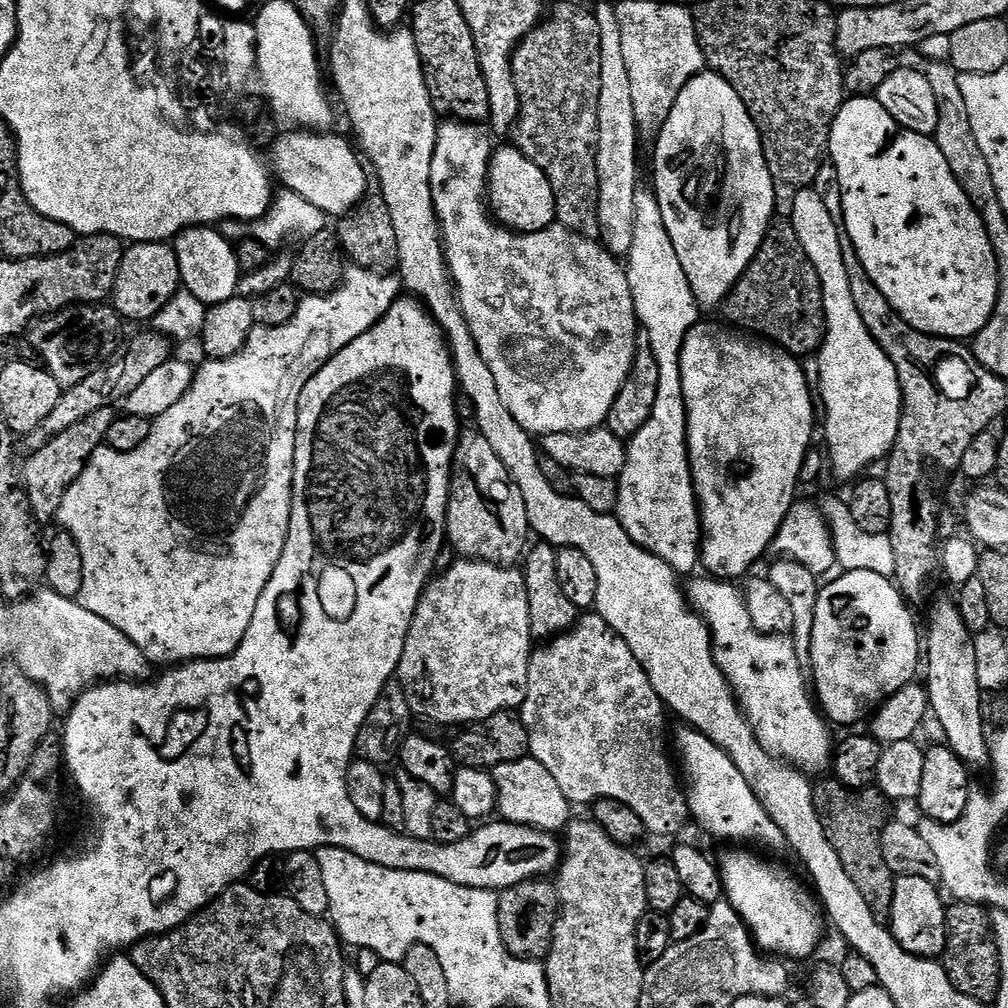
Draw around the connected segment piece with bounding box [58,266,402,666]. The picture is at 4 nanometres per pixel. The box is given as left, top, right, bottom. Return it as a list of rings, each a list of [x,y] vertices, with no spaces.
[[[349,267],[344,274],[344,280],[332,292],[323,294],[308,294],[301,299],[298,310],[294,314],[294,318],[290,318],[290,322],[286,322],[286,326],[274,326],[273,328],[261,328],[259,326],[252,329],[250,335],[246,338],[246,346],[242,346],[239,356],[231,356],[225,360],[209,360],[203,361],[204,365],[201,368],[195,369],[192,378],[192,388],[186,390],[186,394],[182,394],[182,398],[175,404],[170,406],[170,410],[166,410],[166,414],[155,417],[152,420],[152,429],[150,430],[150,438],[146,438],[146,442],[142,442],[142,446],[138,446],[138,450],[133,452],[116,452],[113,448],[107,446],[96,446],[91,449],[92,457],[86,466],[86,470],[82,470],[80,477],[74,482],[74,486],[70,486],[70,490],[66,490],[66,494],[62,498],[62,506],[60,507],[60,515],[58,524],[65,532],[69,532],[74,538],[74,542],[78,542],[78,550],[82,556],[82,570],[84,571],[84,581],[78,597],[78,602],[86,610],[90,610],[94,614],[98,614],[98,618],[104,618],[106,622],[110,622],[110,626],[114,626],[126,636],[130,638],[130,642],[134,642],[141,650],[145,658],[153,665],[164,664],[160,666],[179,666],[189,660],[221,660],[223,656],[229,656],[230,653],[236,652],[238,646],[242,642],[242,638],[246,634],[246,630],[250,630],[250,618],[254,618],[254,610],[258,606],[258,598],[262,598],[262,590],[266,590],[266,582],[270,582],[270,578],[274,574],[274,566],[278,566],[278,558],[282,558],[282,550],[286,546],[286,538],[290,530],[290,514],[292,513],[292,483],[294,482],[294,454],[296,453],[296,427],[298,426],[298,402],[302,398],[302,390],[306,386],[306,382],[310,382],[310,378],[314,374],[318,374],[318,370],[322,370],[324,361],[331,360],[334,354],[338,354],[350,342],[354,342],[354,338],[358,338],[362,334],[366,334],[366,330],[370,330],[376,325],[383,316],[390,310],[390,306],[394,306],[396,301],[401,299],[402,285],[399,275],[385,274],[382,272],[371,272],[368,268]]]

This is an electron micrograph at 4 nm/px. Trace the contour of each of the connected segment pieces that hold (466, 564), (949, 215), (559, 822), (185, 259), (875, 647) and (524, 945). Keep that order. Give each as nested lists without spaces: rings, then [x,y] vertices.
[[[467,558],[457,559],[457,564],[452,564],[444,573],[437,575],[435,579],[429,583],[428,587],[425,588],[422,595],[420,595],[420,601],[416,607],[416,613],[414,618],[410,622],[410,630],[406,634],[406,646],[402,650],[402,658],[400,659],[400,665],[396,668],[395,679],[402,686],[402,690],[406,694],[406,698],[410,702],[410,710],[412,711],[413,717],[423,718],[425,720],[434,720],[438,724],[447,724],[449,726],[455,726],[455,724],[460,724],[456,726],[467,726],[469,724],[475,724],[477,720],[485,720],[490,718],[494,714],[499,712],[506,712],[509,710],[519,709],[520,705],[524,703],[526,698],[526,690],[528,689],[528,663],[532,657],[534,651],[534,637],[532,631],[530,630],[530,602],[528,601],[528,595],[526,594],[526,582],[524,581],[524,573],[519,567],[516,566],[501,566],[499,564],[486,564],[482,560],[469,560]]]
[[[852,96],[845,99],[843,106],[840,107],[834,118],[834,126],[828,139],[827,155],[837,168],[837,181],[840,183],[842,194],[844,227],[849,232],[850,242],[854,246],[866,274],[870,274],[874,286],[878,286],[878,290],[882,290],[886,302],[890,302],[893,310],[914,330],[925,332],[931,336],[945,336],[947,340],[961,342],[975,338],[982,330],[982,326],[986,326],[986,322],[990,322],[990,314],[996,305],[998,262],[994,254],[994,246],[990,242],[988,231],[984,225],[984,219],[980,217],[980,211],[972,205],[972,199],[966,194],[966,190],[962,190],[962,186],[958,186],[958,178],[954,178],[954,170],[950,170],[950,162],[946,162],[942,150],[938,150],[935,139],[918,134],[914,130],[906,130],[901,124],[894,122],[894,118],[890,118],[890,114],[886,114],[886,110],[875,98]]]
[[[531,758],[506,762],[491,769],[491,773],[496,783],[496,807],[501,821],[553,834],[568,827],[574,816],[573,805],[569,804],[566,794],[562,794],[558,782],[554,782],[550,770],[546,770],[542,762]]]
[[[212,226],[188,228],[172,242],[178,258],[181,287],[208,308],[231,300],[236,295],[237,282],[242,275],[233,243],[216,231]]]
[[[866,570],[844,572],[833,584],[825,583],[821,587],[814,614],[810,676],[816,679],[815,699],[833,725],[854,723],[860,716],[860,708],[867,704],[879,705],[917,679],[916,671],[922,668],[922,632],[916,629],[911,611],[913,609],[901,596],[900,589],[882,574]]]
[[[537,878],[518,882],[499,893],[498,926],[506,950],[519,960],[543,961],[552,945],[556,920],[560,917],[560,899],[551,879]]]

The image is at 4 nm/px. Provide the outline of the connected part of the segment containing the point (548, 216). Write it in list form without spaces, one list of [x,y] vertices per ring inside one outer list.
[[[514,146],[497,147],[493,151],[492,160],[488,163],[488,195],[491,215],[511,231],[521,234],[543,232],[556,220],[554,190],[546,174],[542,174],[542,170],[538,170],[538,166],[534,166],[534,162]]]

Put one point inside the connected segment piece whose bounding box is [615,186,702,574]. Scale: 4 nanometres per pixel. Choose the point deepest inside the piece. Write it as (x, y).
(657, 506)

